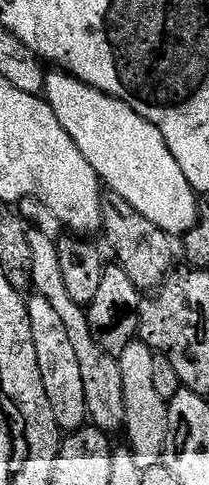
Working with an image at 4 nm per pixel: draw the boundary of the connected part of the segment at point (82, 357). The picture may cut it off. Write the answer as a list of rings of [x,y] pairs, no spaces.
[[[30,228],[28,230],[29,273],[33,276],[33,285],[36,296],[45,297],[47,303],[61,318],[67,327],[67,336],[71,338],[71,344],[75,356],[79,359],[79,371],[83,375],[83,395],[85,406],[89,412],[88,420],[92,428],[102,429],[110,435],[115,431],[124,430],[125,404],[123,403],[123,371],[120,360],[109,354],[96,342],[95,335],[88,326],[86,310],[67,295],[66,285],[63,283],[62,272],[59,269],[59,255],[57,254],[57,241],[49,238],[47,234]]]

